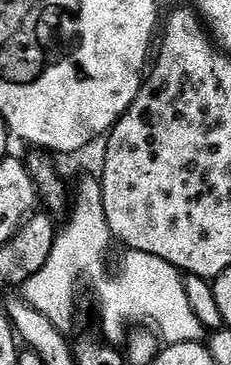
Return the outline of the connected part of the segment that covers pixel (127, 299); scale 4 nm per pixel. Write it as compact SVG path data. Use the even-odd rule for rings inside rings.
M127 250L124 255L115 274L109 275L99 286L99 314L103 317L106 341L122 343L129 330L127 325L136 322L136 327L150 328L158 341L168 346L182 342L203 342L205 329L189 306L180 271L157 256L149 256L149 252Z

